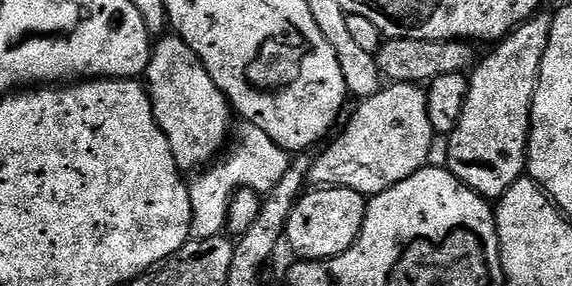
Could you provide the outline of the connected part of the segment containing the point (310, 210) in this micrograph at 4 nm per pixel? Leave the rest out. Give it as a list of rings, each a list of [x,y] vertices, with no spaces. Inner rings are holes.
[[[347,187],[310,189],[292,209],[286,226],[285,242],[290,243],[299,260],[331,259],[344,253],[358,239],[368,217],[367,196]]]

